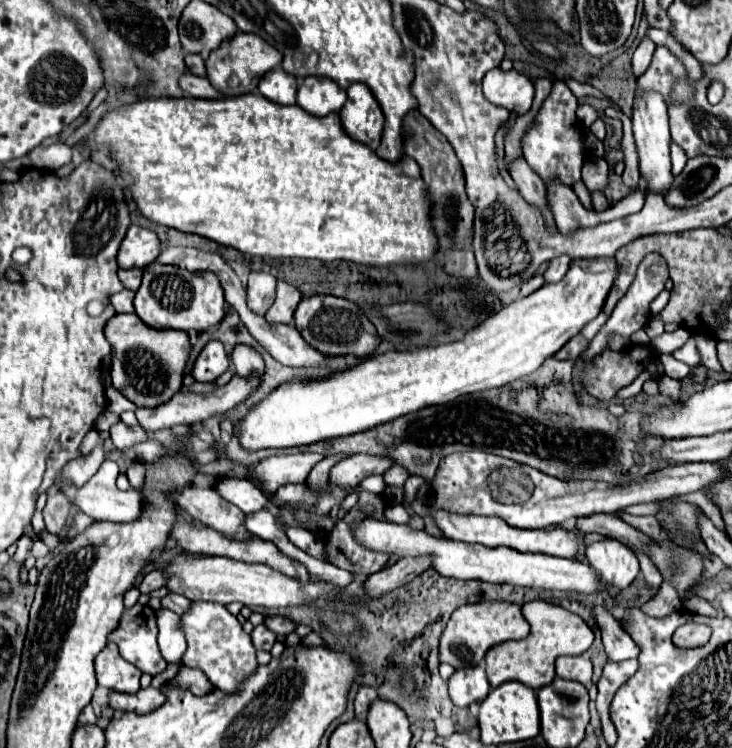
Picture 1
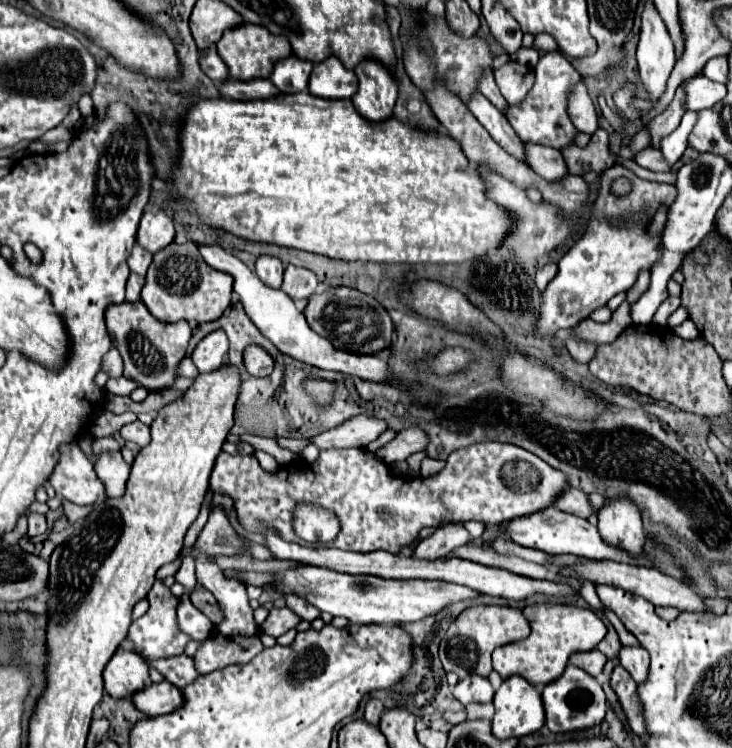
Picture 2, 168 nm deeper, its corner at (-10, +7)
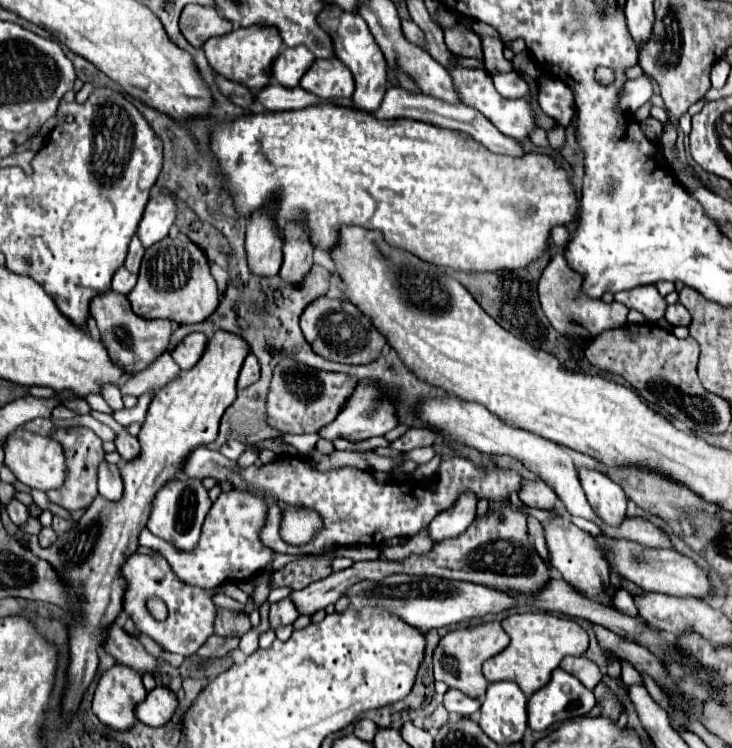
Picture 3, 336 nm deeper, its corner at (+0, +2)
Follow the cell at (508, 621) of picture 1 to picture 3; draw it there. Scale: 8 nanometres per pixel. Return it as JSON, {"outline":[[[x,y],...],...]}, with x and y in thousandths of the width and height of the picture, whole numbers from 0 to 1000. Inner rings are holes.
{"outline":[[[680,829],[658,832],[650,837],[628,837],[612,845],[607,853],[601,853],[593,869],[593,906],[601,912],[609,912],[615,920],[631,922],[642,933],[656,933],[667,917],[658,901],[658,885],[678,877],[683,869],[689,869],[694,858],[697,853]]]}

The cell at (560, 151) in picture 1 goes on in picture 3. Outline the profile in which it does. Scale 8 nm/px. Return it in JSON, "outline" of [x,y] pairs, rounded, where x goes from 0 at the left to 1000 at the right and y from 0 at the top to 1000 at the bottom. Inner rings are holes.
{"outline":[[[623,91],[617,96],[617,107],[620,107],[620,115],[623,120],[628,123],[628,131],[634,139],[656,147],[689,182],[697,182],[708,190],[716,190],[721,187],[724,176],[735,168],[732,166],[732,150],[724,139],[724,126],[719,126],[716,131],[708,131],[708,134],[691,134],[691,131],[683,131],[683,126],[678,123],[675,112],[672,112],[672,102],[664,96],[664,94],[639,94],[639,91]]]}

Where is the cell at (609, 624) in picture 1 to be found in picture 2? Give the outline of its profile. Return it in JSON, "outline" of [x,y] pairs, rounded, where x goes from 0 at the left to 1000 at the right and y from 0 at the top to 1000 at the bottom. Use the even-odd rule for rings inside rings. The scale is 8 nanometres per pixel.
{"outline":[[[850,865],[847,868],[847,889],[863,902],[869,913],[880,913],[885,908],[885,889],[888,878],[885,870],[877,865]]]}

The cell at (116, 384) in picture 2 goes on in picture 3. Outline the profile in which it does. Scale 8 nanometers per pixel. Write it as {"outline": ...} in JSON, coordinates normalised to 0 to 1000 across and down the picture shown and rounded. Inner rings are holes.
{"outline":[[[227,471],[213,484],[208,484],[199,495],[175,505],[164,516],[164,524],[167,527],[180,527],[180,529],[194,529],[199,524],[216,524],[235,505],[243,505],[243,503],[246,503],[246,492],[235,481],[235,476]]]}

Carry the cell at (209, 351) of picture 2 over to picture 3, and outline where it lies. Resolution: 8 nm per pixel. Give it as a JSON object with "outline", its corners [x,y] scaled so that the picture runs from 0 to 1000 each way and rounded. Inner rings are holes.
{"outline":[[[260,447],[240,463],[240,468],[235,471],[235,479],[249,495],[260,495],[276,479],[281,460],[284,460],[284,452],[279,447]]]}

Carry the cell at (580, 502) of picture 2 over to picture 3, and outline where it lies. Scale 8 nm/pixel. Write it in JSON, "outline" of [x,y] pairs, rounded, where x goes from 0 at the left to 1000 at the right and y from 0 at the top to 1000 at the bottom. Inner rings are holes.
{"outline":[[[719,642],[708,658],[710,668],[724,679],[740,679],[740,682],[757,682],[757,674],[762,671],[762,663],[757,655],[751,655],[743,644],[724,644]]]}

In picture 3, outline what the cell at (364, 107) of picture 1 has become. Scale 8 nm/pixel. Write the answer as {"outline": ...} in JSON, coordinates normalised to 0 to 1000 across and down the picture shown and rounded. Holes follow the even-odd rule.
{"outline":[[[448,5],[437,16],[434,29],[454,48],[456,64],[459,64],[459,75],[467,80],[467,86],[484,102],[484,110],[486,110],[486,120],[481,126],[484,144],[505,150],[505,152],[514,150],[519,144],[519,136],[522,136],[525,126],[527,126],[527,80],[522,75],[519,61],[508,51],[508,43],[503,40],[503,32],[492,24],[492,19],[470,16],[462,8],[456,8],[456,5]]]}

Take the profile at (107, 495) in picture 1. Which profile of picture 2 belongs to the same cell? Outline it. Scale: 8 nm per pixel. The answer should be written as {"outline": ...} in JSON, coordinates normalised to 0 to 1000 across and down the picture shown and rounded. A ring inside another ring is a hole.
{"outline":[[[104,590],[82,598],[82,614],[68,635],[68,648],[77,662],[104,675],[128,675],[137,664],[145,664],[139,643],[134,643],[126,619]]]}

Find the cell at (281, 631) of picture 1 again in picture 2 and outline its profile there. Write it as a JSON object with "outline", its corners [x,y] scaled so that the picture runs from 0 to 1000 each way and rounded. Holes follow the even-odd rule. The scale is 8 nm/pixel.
{"outline":[[[391,793],[388,798],[391,798],[391,809],[393,809],[396,814],[402,814],[402,820],[407,820],[413,828],[429,830],[432,825],[437,825],[437,817],[434,817],[429,809],[423,809],[415,798],[408,798],[402,795],[402,793]]]}

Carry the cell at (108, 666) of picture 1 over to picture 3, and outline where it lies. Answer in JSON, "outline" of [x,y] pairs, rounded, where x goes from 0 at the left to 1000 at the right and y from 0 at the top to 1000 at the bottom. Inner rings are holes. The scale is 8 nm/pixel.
{"outline":[[[167,888],[145,896],[128,925],[126,952],[156,976],[175,976],[186,965],[183,947],[199,933],[191,901]]]}

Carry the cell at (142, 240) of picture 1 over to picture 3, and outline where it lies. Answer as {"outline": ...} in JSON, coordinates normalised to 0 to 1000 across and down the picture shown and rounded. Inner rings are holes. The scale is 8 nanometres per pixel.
{"outline":[[[224,259],[208,262],[197,281],[197,289],[189,299],[189,307],[186,307],[186,316],[191,318],[194,329],[202,332],[202,329],[224,321],[230,316],[232,302],[238,299],[238,291],[240,291],[238,267]]]}

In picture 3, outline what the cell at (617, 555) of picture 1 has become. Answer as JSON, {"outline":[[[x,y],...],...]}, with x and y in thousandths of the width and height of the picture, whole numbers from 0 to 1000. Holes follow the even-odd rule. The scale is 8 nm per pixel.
{"outline":[[[792,626],[790,636],[811,687],[828,703],[847,703],[847,698],[852,698],[855,693],[855,676],[858,676],[852,655],[820,628]]]}

